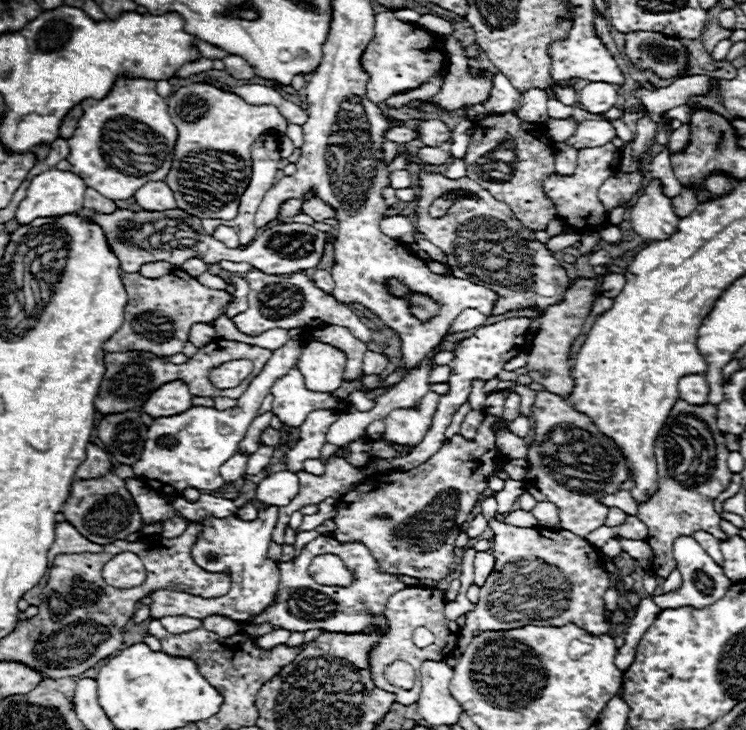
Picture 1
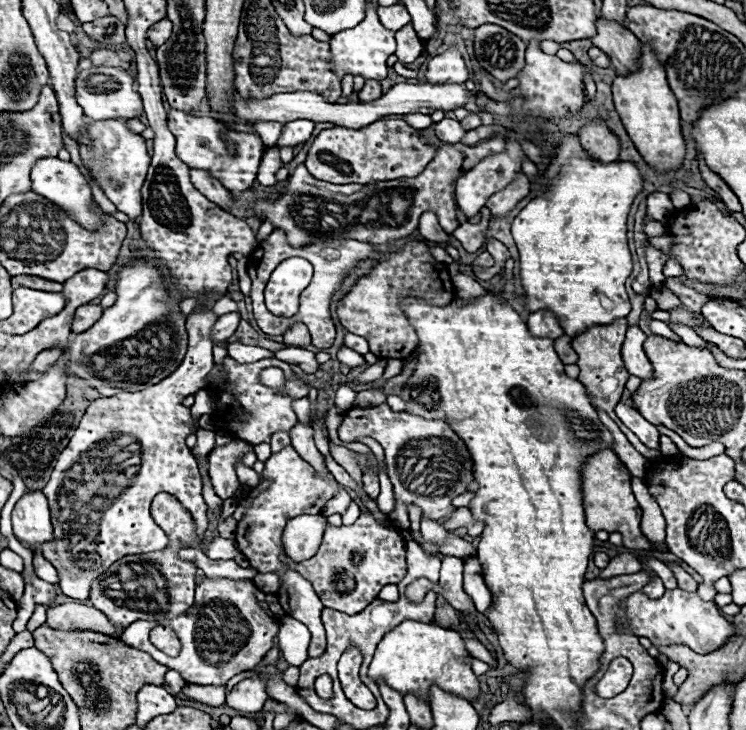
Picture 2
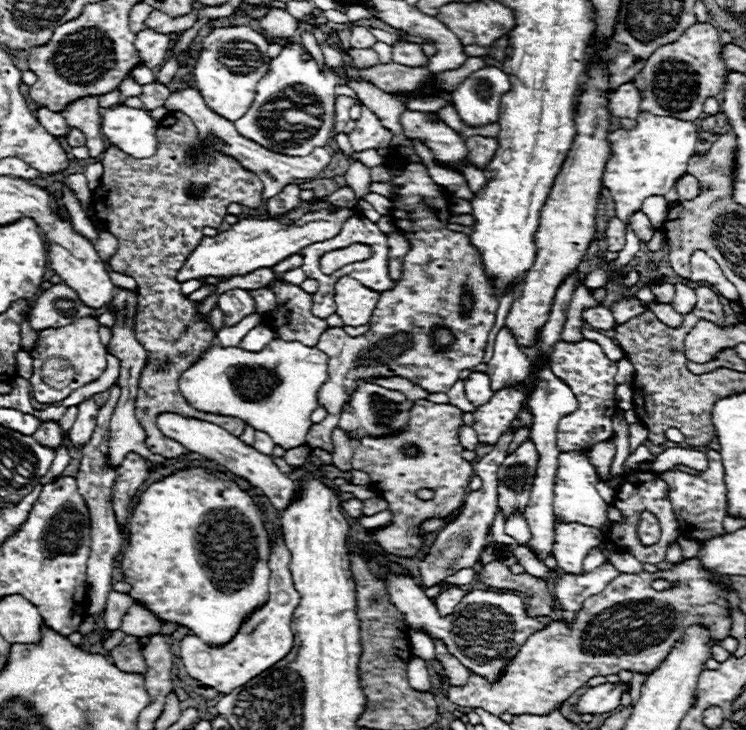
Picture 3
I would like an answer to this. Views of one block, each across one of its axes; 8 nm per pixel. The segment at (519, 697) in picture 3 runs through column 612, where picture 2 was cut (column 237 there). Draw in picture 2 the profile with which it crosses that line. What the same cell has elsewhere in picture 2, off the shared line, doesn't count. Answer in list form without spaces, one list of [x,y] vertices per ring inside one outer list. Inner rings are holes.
[[[204,578],[196,586],[196,600],[192,612],[164,620],[162,624],[170,626],[180,642],[182,650],[178,658],[170,658],[164,652],[156,650],[148,640],[150,630],[156,626],[148,620],[132,622],[120,636],[128,646],[146,650],[156,662],[162,662],[170,670],[178,670],[188,684],[200,686],[220,686],[226,684],[232,676],[254,668],[266,652],[272,648],[272,638],[278,634],[278,620],[270,612],[266,602],[258,600],[258,588],[252,580],[232,580],[232,578]]]

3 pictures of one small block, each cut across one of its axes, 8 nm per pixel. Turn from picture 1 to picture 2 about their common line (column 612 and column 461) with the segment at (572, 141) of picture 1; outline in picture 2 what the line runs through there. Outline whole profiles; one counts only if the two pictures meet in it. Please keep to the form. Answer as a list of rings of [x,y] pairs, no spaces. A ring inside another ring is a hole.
[[[444,118],[444,120],[436,122],[436,124],[434,124],[434,132],[436,132],[436,136],[438,136],[442,142],[450,142],[450,144],[460,142],[462,136],[466,134],[466,132],[462,130],[460,122],[458,122],[458,120],[452,120],[452,118]]]

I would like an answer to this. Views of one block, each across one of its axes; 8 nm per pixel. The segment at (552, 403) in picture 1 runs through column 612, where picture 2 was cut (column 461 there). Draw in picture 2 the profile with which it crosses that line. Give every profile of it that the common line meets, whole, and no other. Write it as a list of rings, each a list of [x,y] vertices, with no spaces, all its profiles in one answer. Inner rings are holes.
[[[380,404],[374,408],[352,408],[344,414],[344,420],[340,424],[340,440],[344,444],[350,444],[350,442],[358,442],[358,438],[362,438],[362,436],[374,438],[384,448],[386,472],[392,482],[394,498],[396,498],[396,506],[392,512],[388,512],[388,520],[397,528],[404,530],[410,528],[411,522],[408,515],[410,504],[418,506],[422,510],[422,518],[430,518],[430,520],[440,520],[440,518],[452,514],[456,510],[450,504],[452,498],[466,492],[466,486],[474,480],[472,460],[470,460],[470,454],[468,454],[464,442],[442,420],[424,420],[424,418],[408,414],[408,412],[392,412],[388,404]]]

